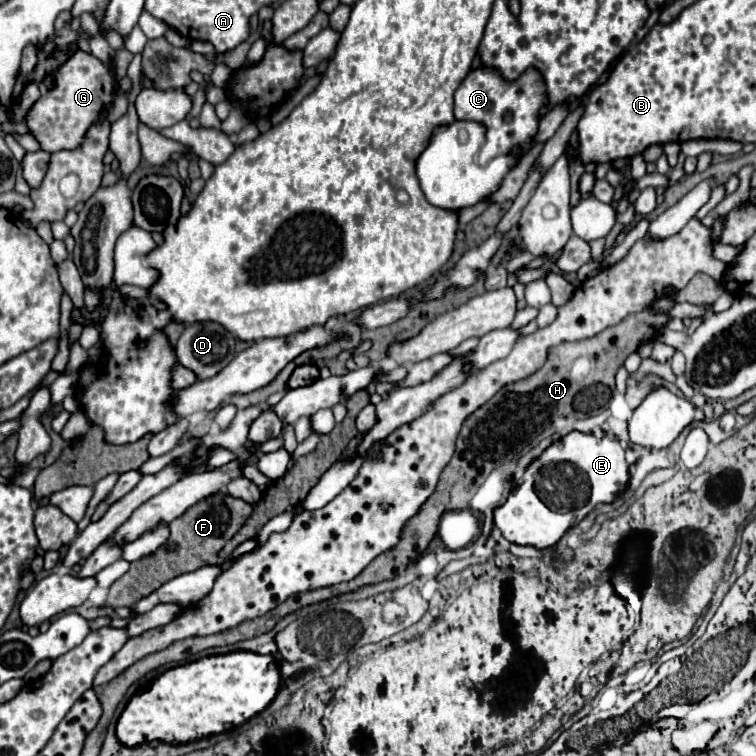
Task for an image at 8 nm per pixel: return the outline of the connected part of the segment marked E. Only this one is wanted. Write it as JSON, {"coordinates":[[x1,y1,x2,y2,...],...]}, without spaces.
{"coordinates":[[570,432,562,440,554,442,548,450,544,450,542,456,528,466,522,482,514,488,508,500,494,510,494,524,496,528,500,528,502,536,512,544,546,550,556,546,558,540,566,534,566,530,580,524,598,504,610,504,618,500,618,496,628,488,628,482,630,482,630,464,626,462,626,452,618,440,610,440,606,436,598,440,594,434]]}

